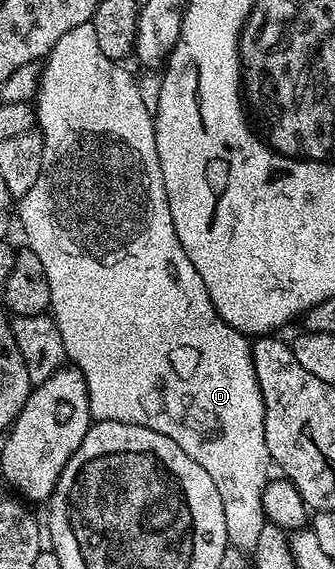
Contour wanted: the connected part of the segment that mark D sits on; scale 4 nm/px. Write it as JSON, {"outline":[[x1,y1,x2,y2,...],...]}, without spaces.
{"outline":[[91,23,82,27,74,27,74,31,66,31,58,43,48,53,40,71,40,87,36,90,34,108,36,125,40,137,44,141,44,158,42,171,38,175,38,183,30,187,25,197,19,198,18,217,24,224,24,237,27,248,42,259,42,267,46,271,46,279,50,283,51,316,62,335,64,356,86,379,90,411,93,422,121,421,131,425,150,427,150,431,158,431,158,435,166,435,166,439,174,439,210,479,216,481,218,495,222,495,222,507,226,511,226,535,228,544,233,550,251,551,258,543,258,535,266,523,263,511,264,486,270,481,268,469,272,465,272,457,266,447,266,427,264,426,264,404,262,391,258,387,258,379,252,362,252,347,249,338,239,333,230,323,226,323,218,315,214,303,210,299,210,291,206,291,206,283,202,283,202,275,194,271,194,263,190,263,190,255,178,243,178,231,174,231,174,219,170,219,170,203,166,199,166,187,162,179,162,167,158,159,156,146,156,123,153,110,144,102,136,81,124,70,119,61,111,61,102,55,102,47,98,47,98,38,94,35]]}

